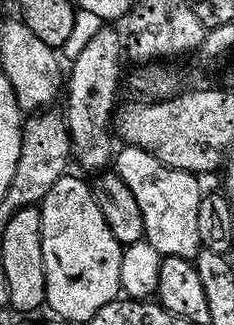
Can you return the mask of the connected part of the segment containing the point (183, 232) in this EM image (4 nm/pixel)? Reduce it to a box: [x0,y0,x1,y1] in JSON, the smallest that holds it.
[112,145,204,259]

